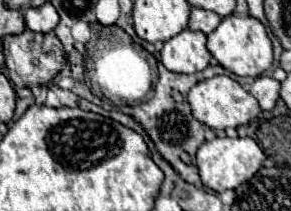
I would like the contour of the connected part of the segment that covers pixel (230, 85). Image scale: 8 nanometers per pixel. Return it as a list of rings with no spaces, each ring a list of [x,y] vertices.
[[[214,76],[208,80],[198,82],[190,94],[188,94],[188,102],[192,106],[192,114],[206,126],[214,128],[214,130],[226,130],[226,128],[238,128],[242,124],[248,124],[252,118],[256,118],[260,114],[260,106],[258,100],[244,90],[236,80],[232,80],[230,76]]]

